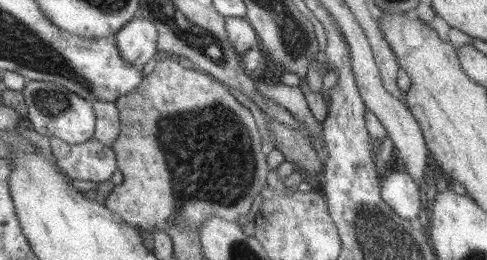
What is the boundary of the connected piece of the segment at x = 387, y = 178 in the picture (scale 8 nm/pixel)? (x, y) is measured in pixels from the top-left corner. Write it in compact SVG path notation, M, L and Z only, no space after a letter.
M404 169L382 173L382 197L402 219L416 223L424 205L424 193L420 193L420 183L410 173Z

